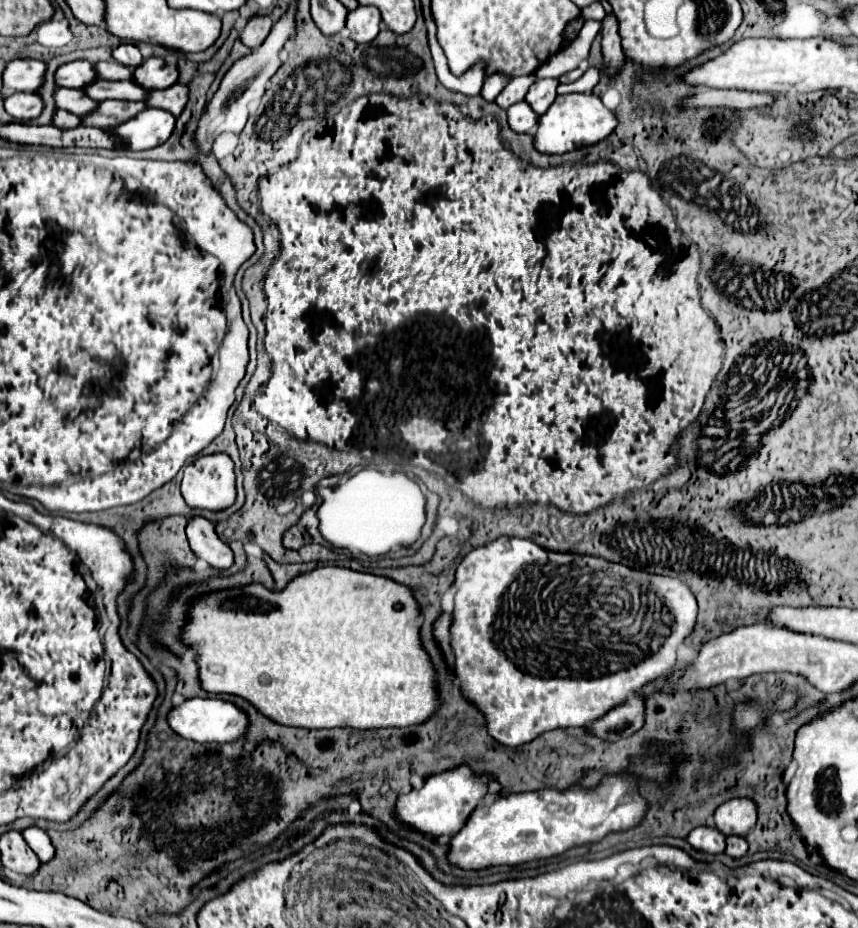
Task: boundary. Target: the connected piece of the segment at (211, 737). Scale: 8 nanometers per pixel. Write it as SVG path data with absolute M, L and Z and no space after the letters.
M190 698L184 700L180 706L174 706L166 716L170 728L180 734L182 738L194 740L194 742L232 742L244 736L248 728L248 718L242 710L238 710L234 704L226 700L216 698Z

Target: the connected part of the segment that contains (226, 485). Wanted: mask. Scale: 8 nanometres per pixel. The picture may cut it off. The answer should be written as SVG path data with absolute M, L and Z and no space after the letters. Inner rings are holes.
M228 454L200 456L184 468L182 496L192 508L224 510L234 504L234 462Z

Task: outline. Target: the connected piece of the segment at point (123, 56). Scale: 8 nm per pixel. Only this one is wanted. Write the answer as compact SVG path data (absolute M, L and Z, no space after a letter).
M120 44L118 48L114 48L112 56L114 56L114 60L116 60L118 64L132 66L132 68L134 68L134 66L140 66L140 62L144 60L142 54L140 54L140 50L138 50L134 44Z

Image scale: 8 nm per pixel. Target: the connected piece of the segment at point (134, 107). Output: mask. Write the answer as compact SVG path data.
M104 100L98 104L98 108L82 118L82 124L86 126L98 126L98 128L112 128L128 122L136 114L140 114L146 108L144 102L128 102L128 100Z

